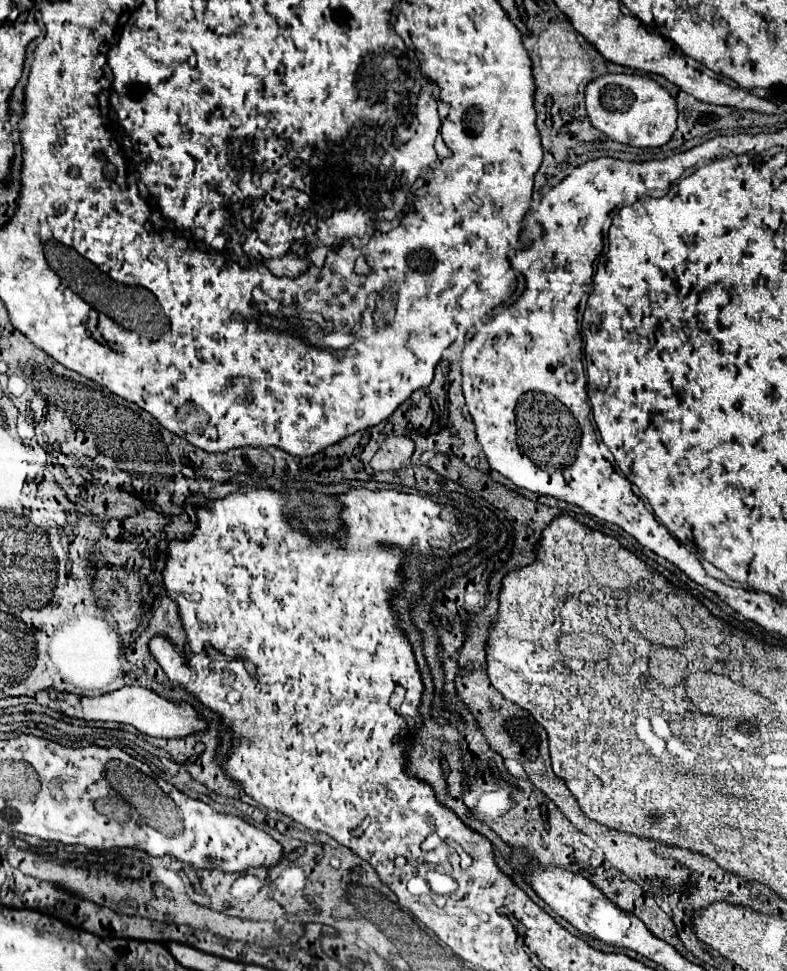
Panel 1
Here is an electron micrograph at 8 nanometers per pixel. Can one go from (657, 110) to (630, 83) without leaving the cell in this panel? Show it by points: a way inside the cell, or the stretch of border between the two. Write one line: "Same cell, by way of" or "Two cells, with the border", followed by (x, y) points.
Same cell, by way of (660, 99)

